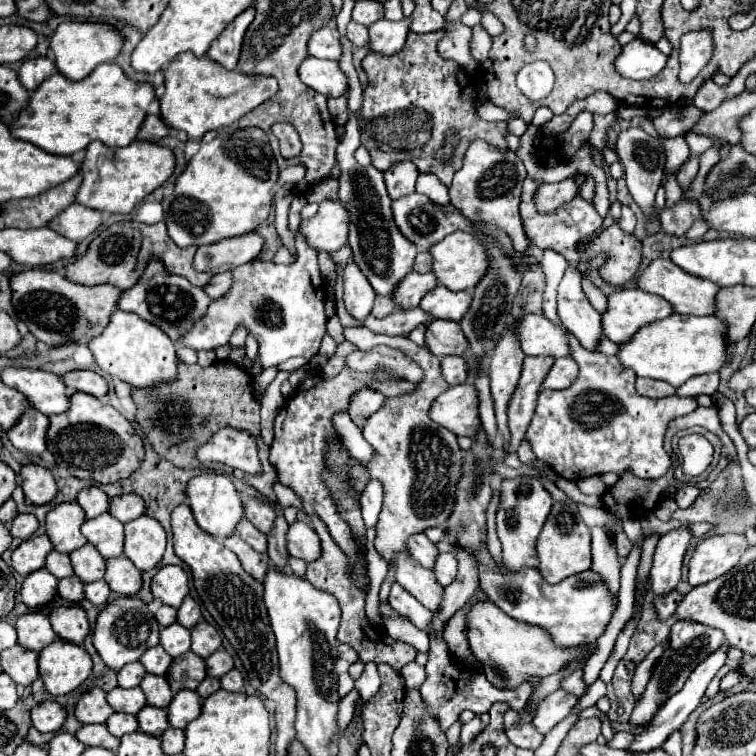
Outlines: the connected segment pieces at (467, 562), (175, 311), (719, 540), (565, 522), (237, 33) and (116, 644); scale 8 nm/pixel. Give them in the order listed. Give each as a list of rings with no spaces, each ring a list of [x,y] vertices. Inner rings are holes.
[[[456,549],[456,559],[458,559],[458,575],[456,579],[444,587],[444,597],[442,597],[442,605],[440,611],[434,613],[434,621],[430,623],[428,629],[428,637],[432,639],[436,635],[436,631],[440,631],[440,627],[458,611],[464,607],[464,603],[472,597],[472,593],[478,587],[478,569],[476,569],[476,561],[474,555],[468,553],[468,549]]]
[[[150,259],[142,277],[138,279],[138,285],[122,291],[122,297],[118,299],[116,309],[132,311],[144,317],[146,321],[154,321],[172,341],[178,341],[194,323],[194,319],[202,317],[206,307],[212,303],[212,299],[196,285],[190,285],[186,277],[172,277],[166,273],[164,265],[158,259]]]
[[[714,535],[702,539],[688,561],[688,583],[708,583],[728,573],[748,549],[744,535]]]
[[[568,499],[568,501],[552,505],[552,511],[550,511],[550,515],[544,523],[544,529],[538,537],[536,551],[538,551],[538,559],[540,559],[538,571],[542,573],[542,577],[548,583],[558,583],[570,575],[576,575],[576,573],[590,569],[590,565],[592,565],[590,531],[578,513],[578,503]]]
[[[248,7],[244,13],[240,13],[222,33],[220,37],[212,43],[212,47],[208,49],[208,57],[220,65],[224,65],[224,69],[234,69],[238,63],[238,55],[240,55],[240,45],[242,45],[242,37],[248,29],[248,25],[252,23],[252,15],[256,15],[254,7]]]
[[[120,597],[110,601],[98,615],[92,641],[104,663],[120,671],[126,663],[138,661],[146,649],[156,647],[160,643],[160,625],[148,611],[148,605],[144,601],[136,597]]]

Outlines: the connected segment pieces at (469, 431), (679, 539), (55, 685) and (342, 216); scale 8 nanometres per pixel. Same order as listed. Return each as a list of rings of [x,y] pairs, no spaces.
[[[454,385],[434,399],[430,417],[454,435],[472,437],[478,429],[478,391],[474,385]]]
[[[684,527],[660,537],[650,569],[650,589],[654,595],[666,595],[678,589],[682,577],[682,561],[690,537],[690,531]]]
[[[56,639],[40,651],[40,679],[48,693],[66,695],[80,687],[92,673],[92,659],[84,647]]]
[[[322,201],[314,217],[302,219],[298,231],[314,251],[334,253],[348,241],[348,211],[340,201]]]

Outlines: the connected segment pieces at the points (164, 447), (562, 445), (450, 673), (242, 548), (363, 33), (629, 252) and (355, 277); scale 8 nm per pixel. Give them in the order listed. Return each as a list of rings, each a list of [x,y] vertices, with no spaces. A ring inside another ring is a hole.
[[[178,361],[178,377],[174,383],[156,385],[154,389],[132,389],[132,399],[136,403],[136,423],[142,427],[142,439],[146,439],[160,457],[166,457],[178,467],[200,467],[196,449],[208,441],[208,433],[216,433],[222,427],[252,433],[258,445],[262,473],[258,477],[234,469],[230,473],[242,477],[246,483],[258,481],[258,487],[254,489],[258,489],[270,503],[276,501],[272,491],[276,469],[270,465],[268,445],[264,445],[260,437],[260,403],[254,399],[252,377],[238,365],[232,361],[216,361],[210,367],[200,367]]]
[[[568,333],[568,347],[570,347],[570,357],[578,363],[578,377],[576,381],[562,389],[562,391],[542,391],[538,397],[538,407],[536,413],[530,421],[530,427],[526,431],[526,439],[532,443],[534,455],[548,463],[560,477],[578,481],[590,475],[602,475],[602,473],[616,473],[622,477],[626,471],[630,471],[636,477],[644,479],[658,479],[662,477],[670,467],[670,455],[664,451],[662,441],[664,433],[668,427],[668,421],[688,415],[698,407],[694,397],[664,397],[664,399],[648,399],[636,393],[634,389],[634,373],[628,369],[622,369],[616,357],[592,353],[588,349],[582,349],[580,341]]]
[[[442,631],[438,633],[438,637],[434,641],[430,641],[430,655],[428,655],[428,663],[426,663],[426,673],[428,673],[428,679],[420,687],[420,695],[426,705],[426,711],[430,713],[430,717],[434,717],[440,723],[442,731],[446,731],[464,709],[470,709],[474,713],[488,713],[494,703],[506,703],[510,709],[520,711],[532,693],[530,683],[516,687],[516,691],[514,689],[496,689],[494,685],[488,683],[488,679],[482,673],[472,675],[472,673],[466,673],[464,669],[456,667],[452,663],[446,641],[442,639]]]
[[[236,533],[230,535],[230,537],[226,537],[224,545],[238,555],[242,567],[244,567],[256,581],[264,581],[266,569],[268,569],[268,563],[270,563],[268,557],[266,557],[266,553],[254,551],[254,549],[252,549],[250,545],[246,545]]]
[[[354,21],[348,23],[348,31],[346,31],[348,39],[354,43],[354,47],[364,47],[368,41],[368,29],[364,25],[358,25]]]
[[[618,225],[604,229],[598,237],[586,245],[586,253],[594,257],[596,253],[610,253],[610,259],[600,267],[604,281],[612,285],[622,285],[632,279],[640,265],[640,241],[634,235],[624,233]]]
[[[348,263],[344,269],[344,305],[356,319],[358,327],[364,327],[364,319],[370,315],[376,293],[356,263]]]

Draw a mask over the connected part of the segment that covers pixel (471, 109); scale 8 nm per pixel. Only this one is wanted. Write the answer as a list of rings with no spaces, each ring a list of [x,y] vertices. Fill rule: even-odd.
[[[410,31],[404,49],[398,55],[384,59],[376,53],[368,53],[362,61],[368,75],[368,87],[364,89],[358,117],[362,145],[370,151],[376,169],[386,171],[396,161],[412,161],[418,165],[420,173],[434,173],[444,185],[450,185],[454,173],[462,165],[464,151],[474,139],[484,139],[498,149],[508,149],[504,141],[507,124],[482,121],[476,115],[476,89],[470,85],[464,69],[458,67],[456,61],[438,55],[436,43],[440,37],[442,31],[426,35]],[[446,129],[456,129],[460,133],[454,161],[448,165],[434,161],[434,149],[442,147]]]

